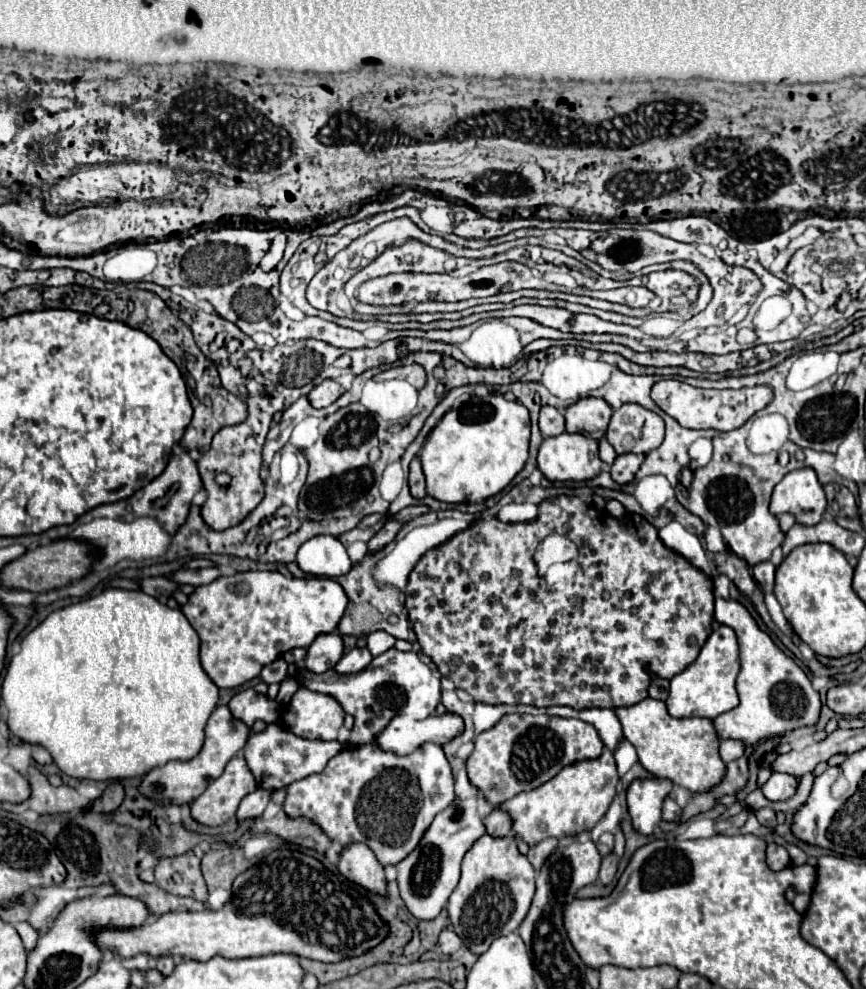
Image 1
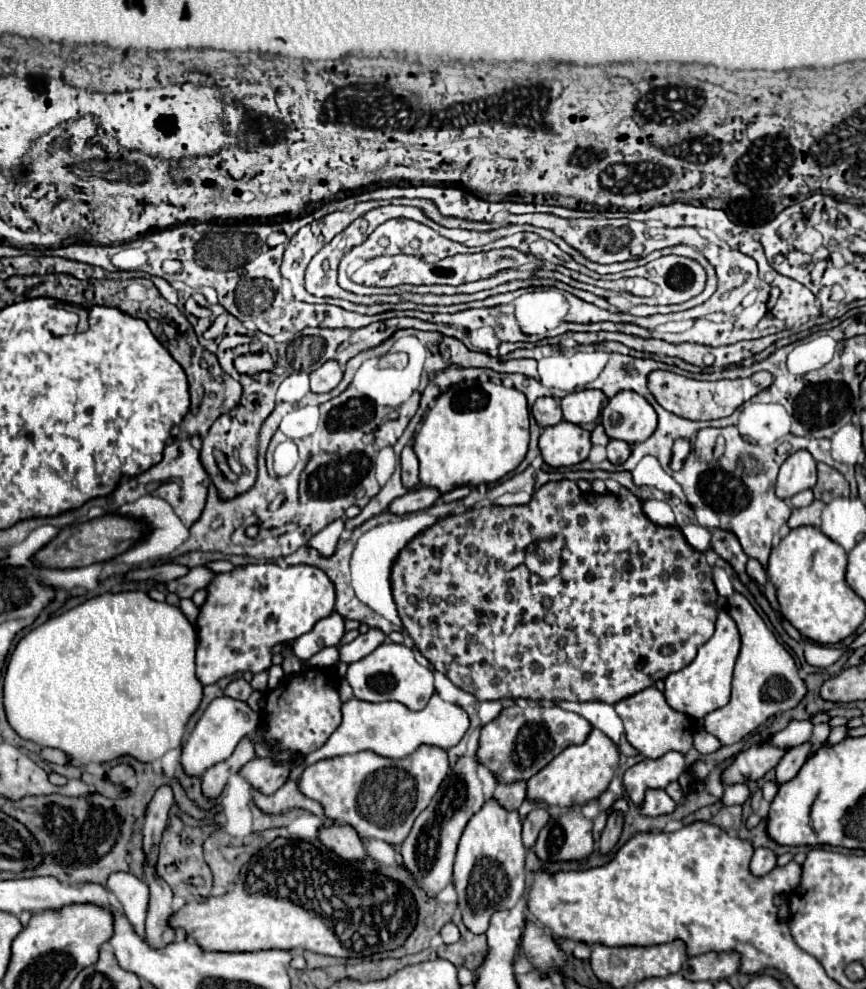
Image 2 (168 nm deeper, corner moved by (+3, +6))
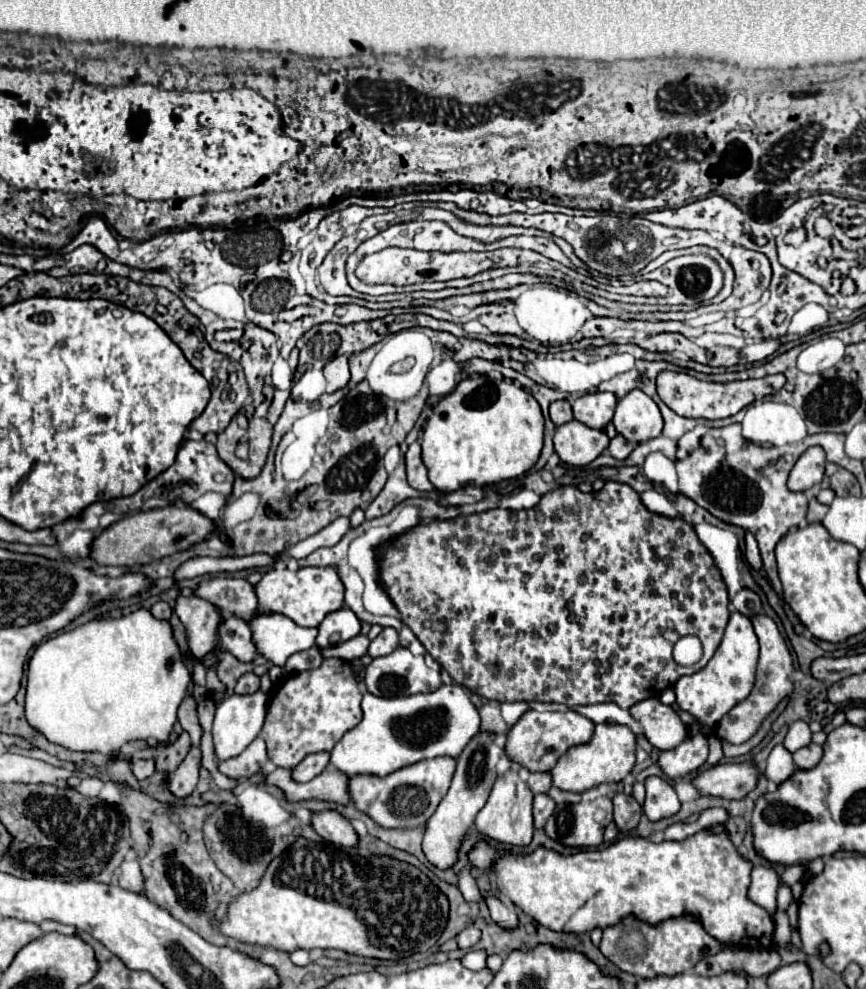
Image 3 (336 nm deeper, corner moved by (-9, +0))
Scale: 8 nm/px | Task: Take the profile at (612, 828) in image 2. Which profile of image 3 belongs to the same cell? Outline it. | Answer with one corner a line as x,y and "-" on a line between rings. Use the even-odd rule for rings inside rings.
618,792
612,798
612,804
614,804
614,822
618,824
618,828
620,830
636,828
640,816
642,816
640,804
630,794
624,794
624,792

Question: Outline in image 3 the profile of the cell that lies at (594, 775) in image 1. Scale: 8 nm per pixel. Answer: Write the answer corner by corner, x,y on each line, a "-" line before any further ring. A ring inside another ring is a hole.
596,724
590,742
572,746
552,768
552,784
560,790
584,792
604,782
620,782
634,768
636,762
636,736
622,724

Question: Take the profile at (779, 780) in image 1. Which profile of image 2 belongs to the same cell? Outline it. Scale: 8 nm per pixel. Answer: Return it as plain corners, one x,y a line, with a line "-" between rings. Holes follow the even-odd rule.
810,742
800,744
796,748
790,748
786,752
786,756
780,760
780,764
776,768
776,784
778,786
784,784
784,782
788,782
788,780
792,780
800,772
800,768
806,762
806,754
808,752
810,752

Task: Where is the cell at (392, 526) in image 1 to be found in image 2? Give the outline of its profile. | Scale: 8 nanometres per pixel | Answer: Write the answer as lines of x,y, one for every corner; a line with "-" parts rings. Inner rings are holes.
420,488
420,490
410,490
408,494
396,498
388,512
396,514
396,516
404,516
404,514
410,514
410,512
420,512
424,508
430,508
436,500
438,500
440,492
434,490
434,488

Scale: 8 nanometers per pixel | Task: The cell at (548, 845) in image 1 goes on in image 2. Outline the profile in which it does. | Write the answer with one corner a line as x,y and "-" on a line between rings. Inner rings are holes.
534,808
534,810
526,816
524,828
522,828
522,840
524,840
524,846
526,846
528,850
534,848
540,830
548,824
548,818
550,818
550,816
548,816
548,812
546,812
544,808

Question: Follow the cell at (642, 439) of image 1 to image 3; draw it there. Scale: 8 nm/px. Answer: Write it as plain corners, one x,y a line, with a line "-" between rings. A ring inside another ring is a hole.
632,390
618,400
614,414
616,432
634,444
656,438
662,432
662,414
656,402
642,390

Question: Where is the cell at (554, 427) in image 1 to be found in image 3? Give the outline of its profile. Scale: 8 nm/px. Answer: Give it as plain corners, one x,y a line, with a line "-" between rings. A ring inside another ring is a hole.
556,400
550,404
550,418
556,426
560,424
566,424
570,422
574,416
572,416
572,406
568,400

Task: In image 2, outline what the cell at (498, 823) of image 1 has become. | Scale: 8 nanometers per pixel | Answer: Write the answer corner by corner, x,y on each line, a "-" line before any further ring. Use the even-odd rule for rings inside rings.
522,782
522,784
498,784
498,788
494,790
492,798
494,798
502,808
506,808
508,812
518,810
520,804
522,804
524,798
526,798
526,782

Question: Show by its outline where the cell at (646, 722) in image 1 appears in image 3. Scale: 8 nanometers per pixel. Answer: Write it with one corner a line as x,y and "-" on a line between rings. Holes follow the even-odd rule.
656,698
638,702
630,708
630,714
634,714
634,718
644,726
648,742
658,750
672,750
688,736
688,728
674,708
660,704

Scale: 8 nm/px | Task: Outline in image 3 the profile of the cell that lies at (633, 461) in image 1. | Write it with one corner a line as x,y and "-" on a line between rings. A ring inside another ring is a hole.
616,434
616,436
610,440
610,446
608,446
608,452
610,452
616,460
628,458
632,450
634,450
634,444
628,442
622,434

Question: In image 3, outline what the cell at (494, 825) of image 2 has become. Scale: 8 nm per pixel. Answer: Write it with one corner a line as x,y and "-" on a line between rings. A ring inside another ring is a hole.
514,770
504,772
502,776
496,778
486,806
476,816
478,832
482,832
490,838
496,838
498,842
506,842
506,844
512,844
512,846
526,846
532,840
532,832
534,832
532,798
534,798
532,790
528,788
526,782
520,780
518,772
514,772

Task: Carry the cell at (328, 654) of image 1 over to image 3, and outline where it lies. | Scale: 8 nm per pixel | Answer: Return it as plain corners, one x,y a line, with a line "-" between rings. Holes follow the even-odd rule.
340,608
336,612
330,612
322,624
318,626
318,638
316,644
320,648
332,646
332,644
340,644
344,640
350,640
354,636
360,634
360,620
356,618
356,614
348,608

